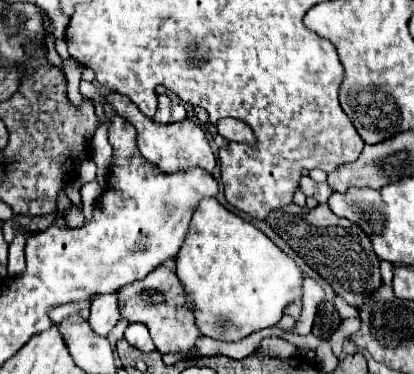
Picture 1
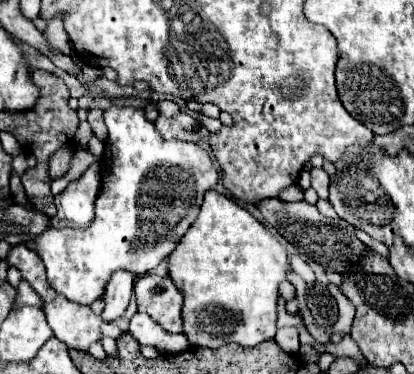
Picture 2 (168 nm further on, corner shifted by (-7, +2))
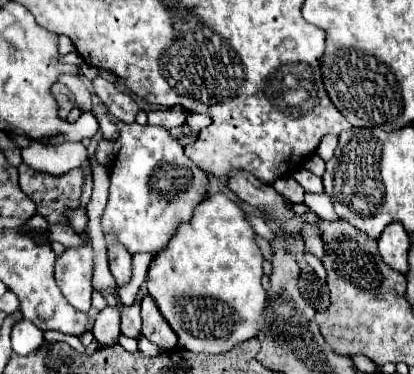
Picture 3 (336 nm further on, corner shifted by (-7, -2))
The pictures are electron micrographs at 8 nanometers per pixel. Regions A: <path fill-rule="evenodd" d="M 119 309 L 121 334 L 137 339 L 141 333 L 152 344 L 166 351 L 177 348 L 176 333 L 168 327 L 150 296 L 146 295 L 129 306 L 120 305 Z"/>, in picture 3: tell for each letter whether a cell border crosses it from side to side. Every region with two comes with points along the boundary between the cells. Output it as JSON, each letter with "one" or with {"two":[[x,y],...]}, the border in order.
{"A":{"two":[[140,301],[140,317],[141,332]]}}

